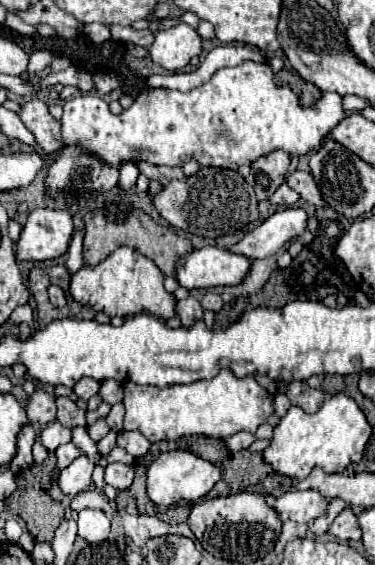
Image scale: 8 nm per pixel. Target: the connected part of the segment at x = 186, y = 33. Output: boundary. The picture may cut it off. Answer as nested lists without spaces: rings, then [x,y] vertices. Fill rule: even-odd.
[[[178,23],[156,33],[154,43],[150,45],[150,59],[168,71],[178,71],[186,67],[192,57],[200,55],[200,51],[202,39],[198,33],[190,25]]]

